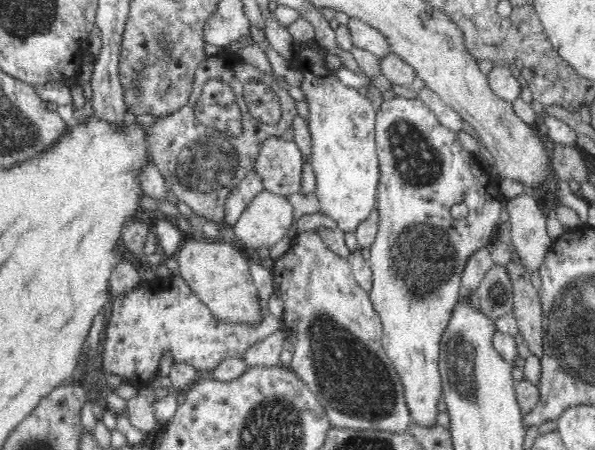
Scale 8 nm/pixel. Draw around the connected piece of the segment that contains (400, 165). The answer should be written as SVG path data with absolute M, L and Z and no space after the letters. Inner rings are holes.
M396 96L396 98L384 100L382 106L380 106L380 110L376 112L374 136L380 164L377 188L377 214L379 222L376 237L370 246L369 265L373 272L373 284L368 293L382 323L381 343L384 347L385 354L388 355L392 364L394 364L394 369L402 381L411 422L418 423L418 425L422 427L433 427L434 425L438 425L436 415L439 410L436 408L436 405L437 402L442 399L441 378L439 378L440 372L438 371L439 340L447 327L447 322L451 316L451 310L454 304L461 298L461 276L462 271L467 265L466 261L468 261L470 256L476 251L482 249L487 250L494 239L497 238L499 225L501 224L500 210L502 210L502 205L504 205L506 201L498 190L495 176L477 164L473 156L463 148L458 139L458 134L438 123L436 116L419 99L410 100L410 98ZM462 202L469 207L468 216L462 218L462 220L456 220L456 218L452 218L450 208L452 208L454 204L462 204Z

